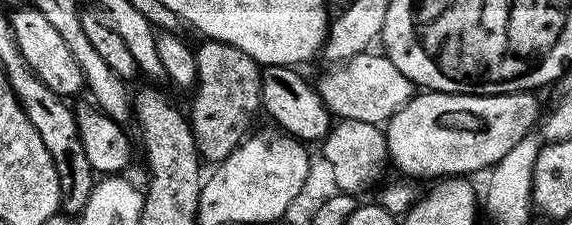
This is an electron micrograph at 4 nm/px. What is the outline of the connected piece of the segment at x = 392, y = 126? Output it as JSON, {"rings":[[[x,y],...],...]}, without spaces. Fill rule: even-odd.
{"rings":[[[423,91],[420,92],[418,95],[412,96],[410,101],[407,101],[405,107],[401,107],[400,109],[398,109],[398,111],[395,112],[395,114],[392,115],[391,120],[386,122],[385,125],[385,134],[387,136],[387,147],[388,147],[388,151],[390,153],[390,164],[392,166],[396,165],[397,168],[400,169],[401,172],[404,173],[405,176],[404,178],[407,179],[415,179],[415,178],[411,178],[411,177],[433,177],[432,179],[442,179],[442,178],[453,178],[453,177],[458,177],[460,175],[472,175],[471,173],[479,173],[482,171],[487,171],[490,170],[491,166],[497,164],[501,159],[505,159],[505,155],[509,155],[509,151],[513,151],[513,147],[517,147],[517,143],[521,143],[521,139],[525,139],[526,137],[528,137],[528,135],[532,132],[531,129],[536,126],[538,126],[540,124],[541,121],[541,113],[539,115],[539,101],[536,96],[536,94],[534,92],[529,92],[529,93],[506,93],[505,95],[489,95],[488,97],[478,97],[477,95],[469,95],[468,93],[433,93],[430,91]]]}

